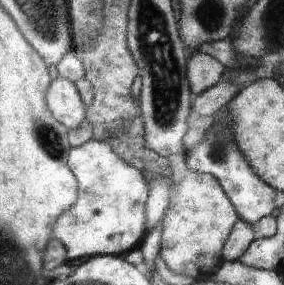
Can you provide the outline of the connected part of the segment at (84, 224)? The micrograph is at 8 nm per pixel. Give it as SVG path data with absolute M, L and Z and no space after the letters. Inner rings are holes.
M89 139L70 152L70 164L78 172L77 184L82 184L78 204L70 207L66 216L54 226L54 236L66 247L66 262L98 255L122 254L122 238L142 240L146 232L147 214L144 204L148 194L146 180L140 169L124 160L106 141Z

